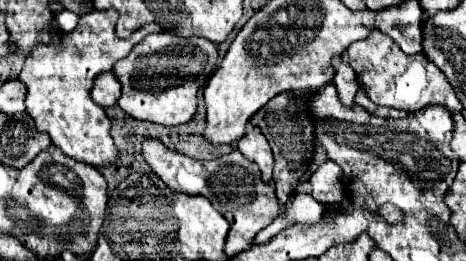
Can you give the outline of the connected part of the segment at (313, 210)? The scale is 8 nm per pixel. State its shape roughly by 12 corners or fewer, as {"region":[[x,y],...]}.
{"region":[[297,193],[289,209],[253,244],[269,242],[289,225],[315,225],[323,217],[325,205],[311,195]]}

